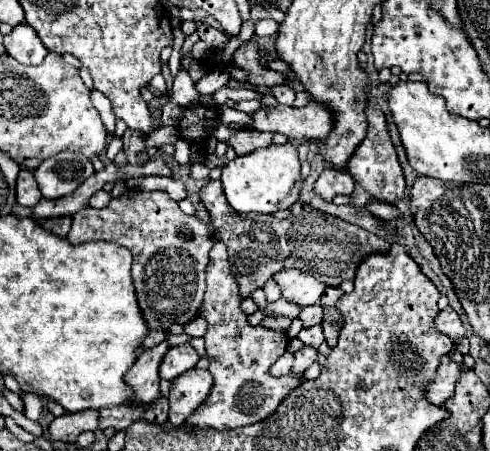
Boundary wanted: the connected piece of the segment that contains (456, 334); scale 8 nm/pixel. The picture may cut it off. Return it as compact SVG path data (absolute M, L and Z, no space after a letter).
M447 306L445 310L439 312L439 316L435 318L435 326L439 332L447 334L454 342L465 336L465 324L461 322L459 314L451 306Z

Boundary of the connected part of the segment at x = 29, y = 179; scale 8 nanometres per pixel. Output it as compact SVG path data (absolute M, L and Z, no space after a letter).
M21 170L17 178L17 202L21 206L35 206L41 200L41 192L37 188L37 182L29 170Z

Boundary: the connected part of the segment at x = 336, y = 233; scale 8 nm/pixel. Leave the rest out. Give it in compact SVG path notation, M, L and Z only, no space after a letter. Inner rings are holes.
M209 180L199 190L199 198L203 208L209 212L217 240L221 240L227 250L231 246L245 246L245 258L243 254L237 254L241 250L229 250L229 256L235 256L229 258L231 272L237 276L243 298L247 298L255 288L261 288L273 274L281 272L283 268L299 268L303 272L315 274L327 286L339 286L343 280L353 280L357 266L369 252L387 252L391 248L385 238L379 238L341 218L319 212L303 202L295 202L291 216L285 220L265 214L255 214L255 218L239 216L227 204L221 180ZM235 260L249 260L249 264L253 264L251 274L247 274L247 270L243 270L243 266L239 266Z

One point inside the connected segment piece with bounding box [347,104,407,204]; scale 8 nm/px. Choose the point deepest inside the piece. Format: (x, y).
(374, 165)

